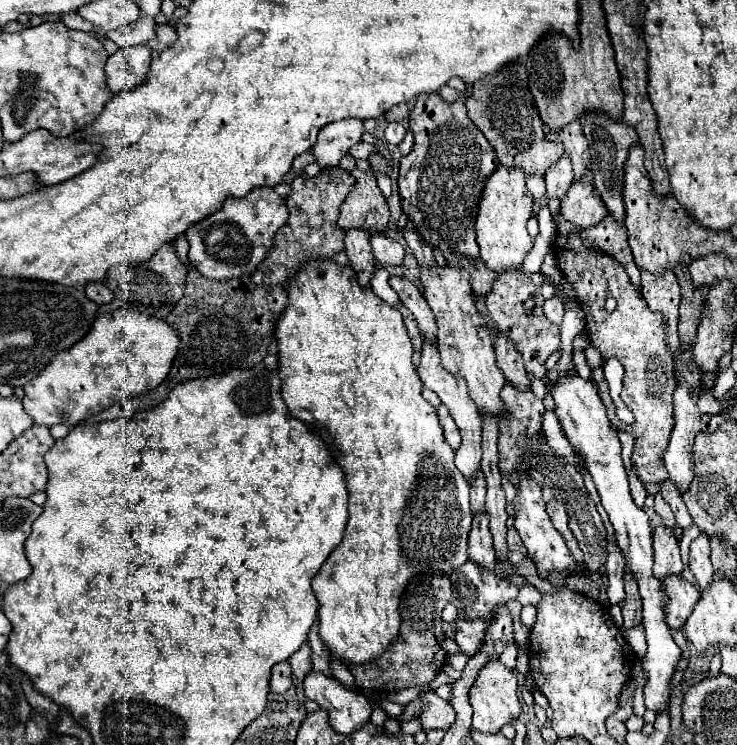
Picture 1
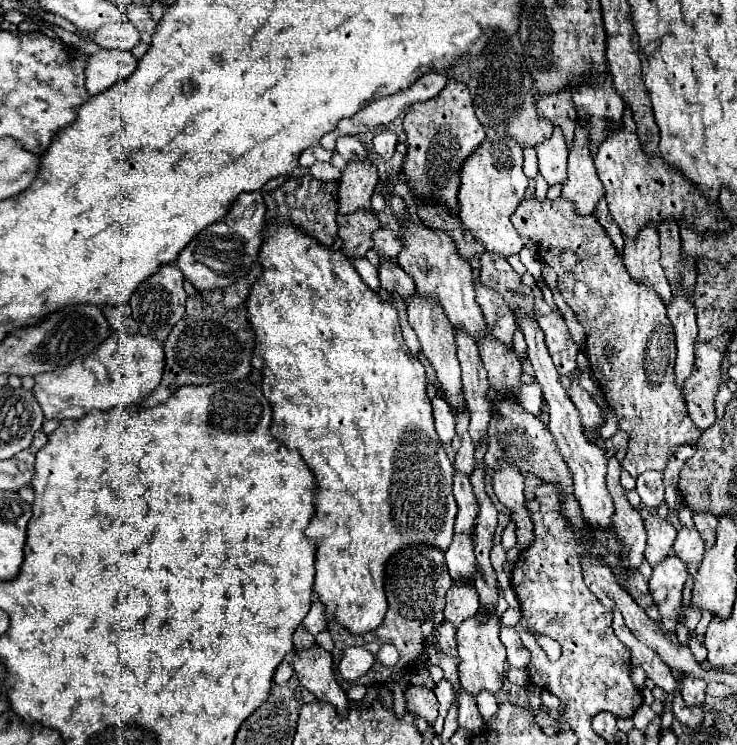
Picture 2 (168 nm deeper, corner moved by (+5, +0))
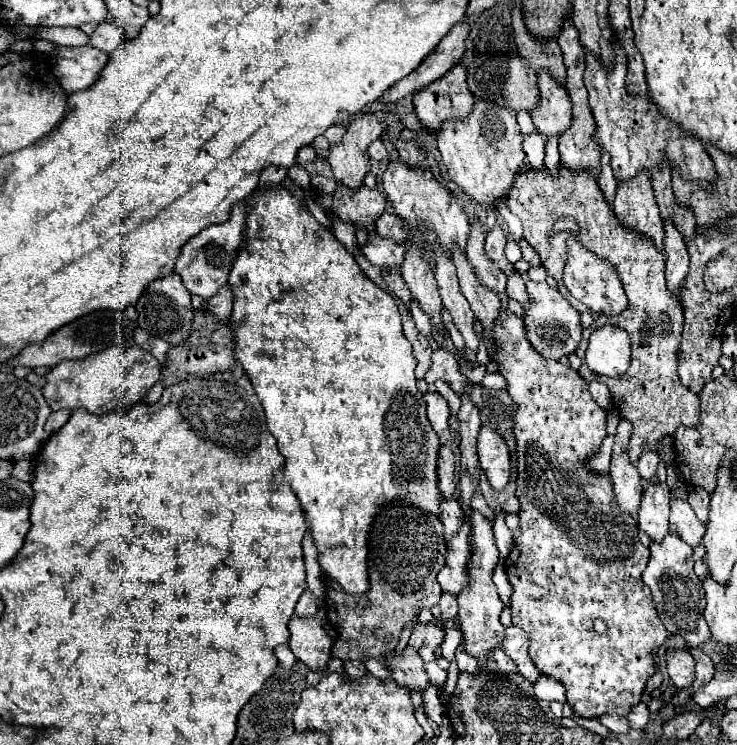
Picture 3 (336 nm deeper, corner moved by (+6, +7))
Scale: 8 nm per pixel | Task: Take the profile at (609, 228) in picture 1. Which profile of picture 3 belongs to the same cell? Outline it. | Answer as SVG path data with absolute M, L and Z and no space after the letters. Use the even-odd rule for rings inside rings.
M601 150L601 170L599 170L597 180L599 180L599 186L601 186L603 194L607 196L607 202L611 204L611 200L613 200L613 196L615 196L617 180L615 180L615 172L613 172L613 168L611 168L611 160L609 160L609 158L611 158L611 156L609 156L605 150Z

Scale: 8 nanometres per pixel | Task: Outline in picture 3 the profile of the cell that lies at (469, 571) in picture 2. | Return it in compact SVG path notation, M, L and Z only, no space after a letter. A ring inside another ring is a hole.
M451 496L451 498L443 498L441 504L441 522L443 522L443 528L445 528L445 542L451 540L451 536L455 536L457 528L461 526L461 520L463 520L463 510L459 508L459 502Z

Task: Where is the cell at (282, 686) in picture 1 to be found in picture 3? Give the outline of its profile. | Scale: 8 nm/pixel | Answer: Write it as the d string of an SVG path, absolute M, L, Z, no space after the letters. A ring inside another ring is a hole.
M281 644L281 646L277 646L275 648L275 656L279 658L279 662L281 662L281 666L283 668L291 668L293 664L295 664L295 656L293 656L293 652L291 652L291 648L287 646L287 644Z

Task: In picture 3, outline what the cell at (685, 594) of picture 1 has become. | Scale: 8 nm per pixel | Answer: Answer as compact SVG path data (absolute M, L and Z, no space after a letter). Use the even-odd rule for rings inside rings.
M669 532L661 542L651 542L651 560L643 572L643 582L653 592L653 602L657 606L659 618L671 634L683 634L691 648L703 644L709 638L709 626L703 618L705 610L705 590L703 582L693 572L693 548L685 544L677 534Z

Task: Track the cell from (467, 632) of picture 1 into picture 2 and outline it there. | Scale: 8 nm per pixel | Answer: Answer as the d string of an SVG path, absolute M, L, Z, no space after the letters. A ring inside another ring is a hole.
M454 583L450 587L450 591L446 593L444 617L454 627L458 627L462 621L474 617L478 613L478 609L480 609L480 603L478 603L478 593L474 587L458 587L458 583Z

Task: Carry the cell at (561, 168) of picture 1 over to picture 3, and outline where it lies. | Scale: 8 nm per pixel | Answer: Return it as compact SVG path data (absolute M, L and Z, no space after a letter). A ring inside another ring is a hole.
M545 70L537 72L537 88L539 104L531 112L535 128L545 138L565 132L571 124L571 98L567 88Z

